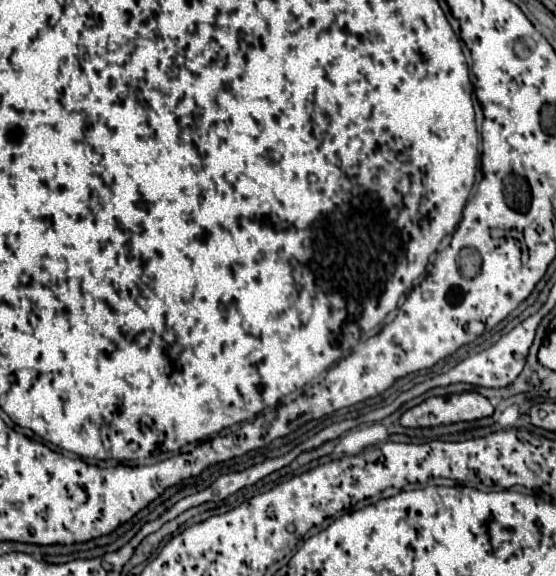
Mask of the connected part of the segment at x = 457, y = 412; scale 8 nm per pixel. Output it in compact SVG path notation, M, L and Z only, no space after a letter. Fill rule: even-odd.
M464 392L448 398L430 398L406 410L400 418L400 424L404 428L434 428L454 422L472 422L488 418L492 416L492 412L494 408L484 396L476 392Z

